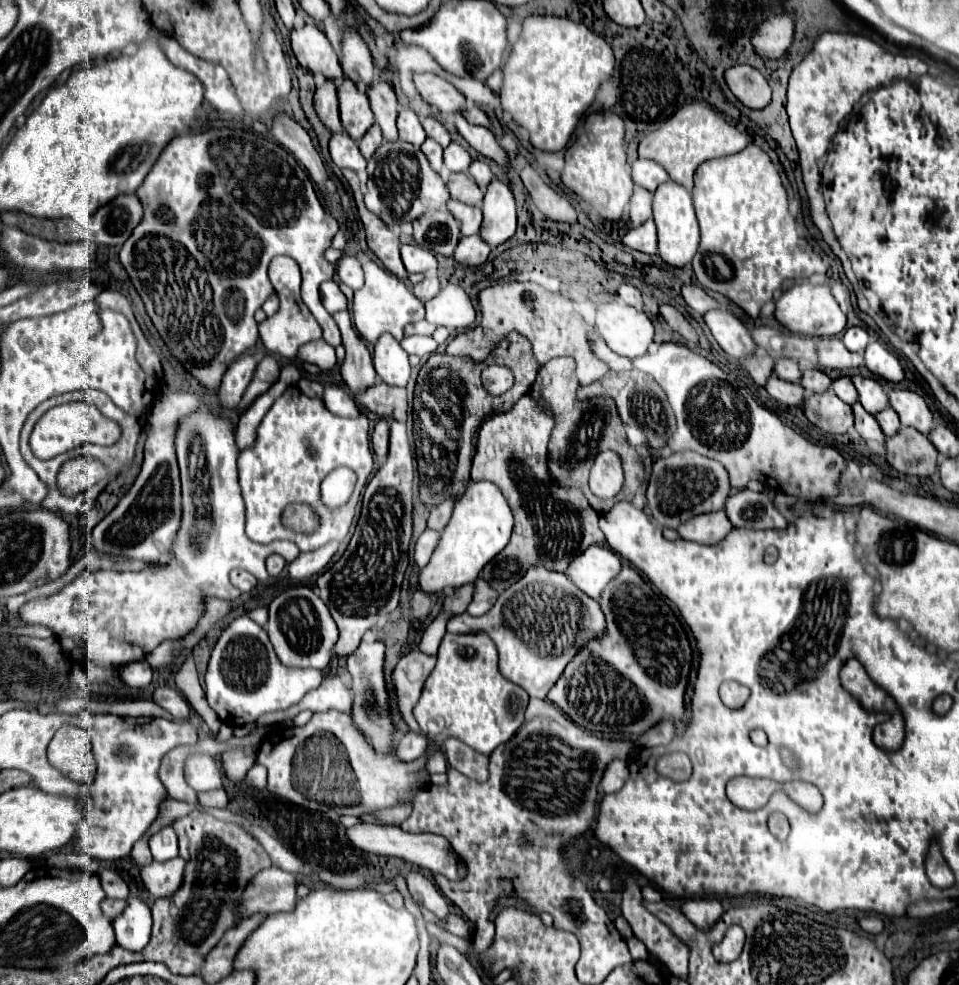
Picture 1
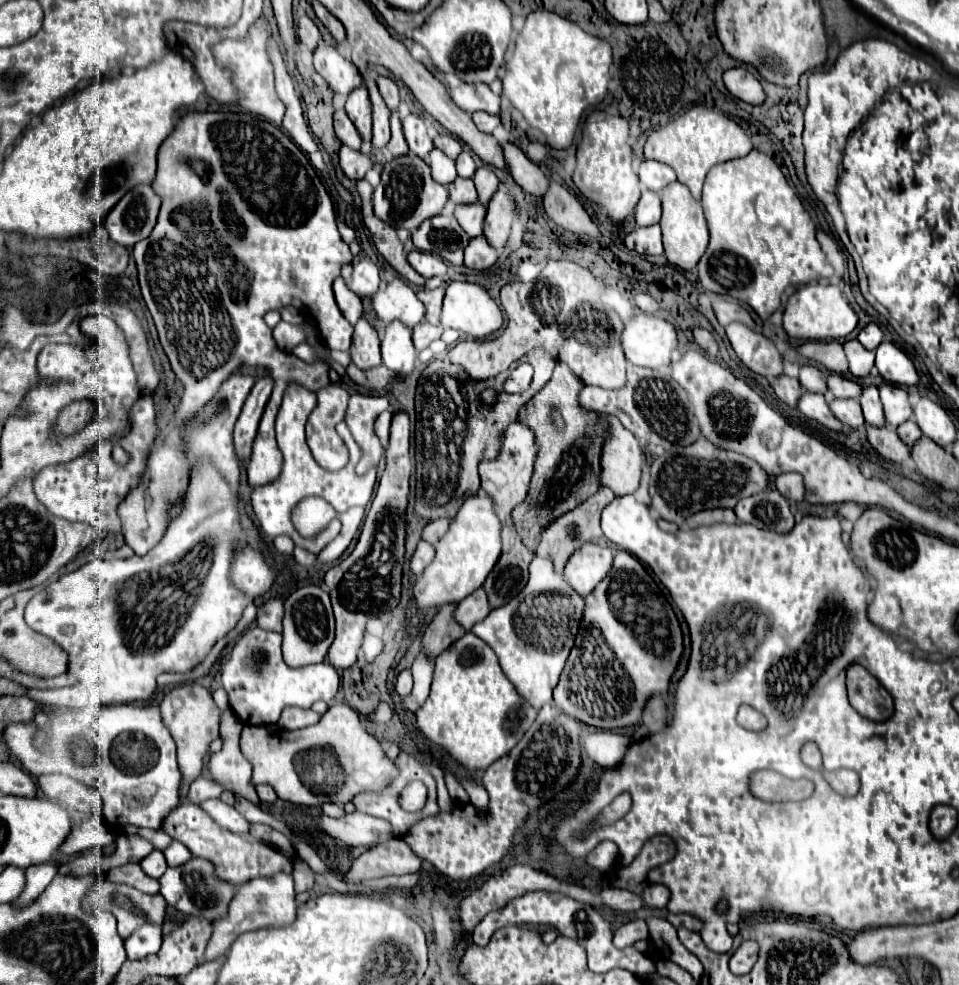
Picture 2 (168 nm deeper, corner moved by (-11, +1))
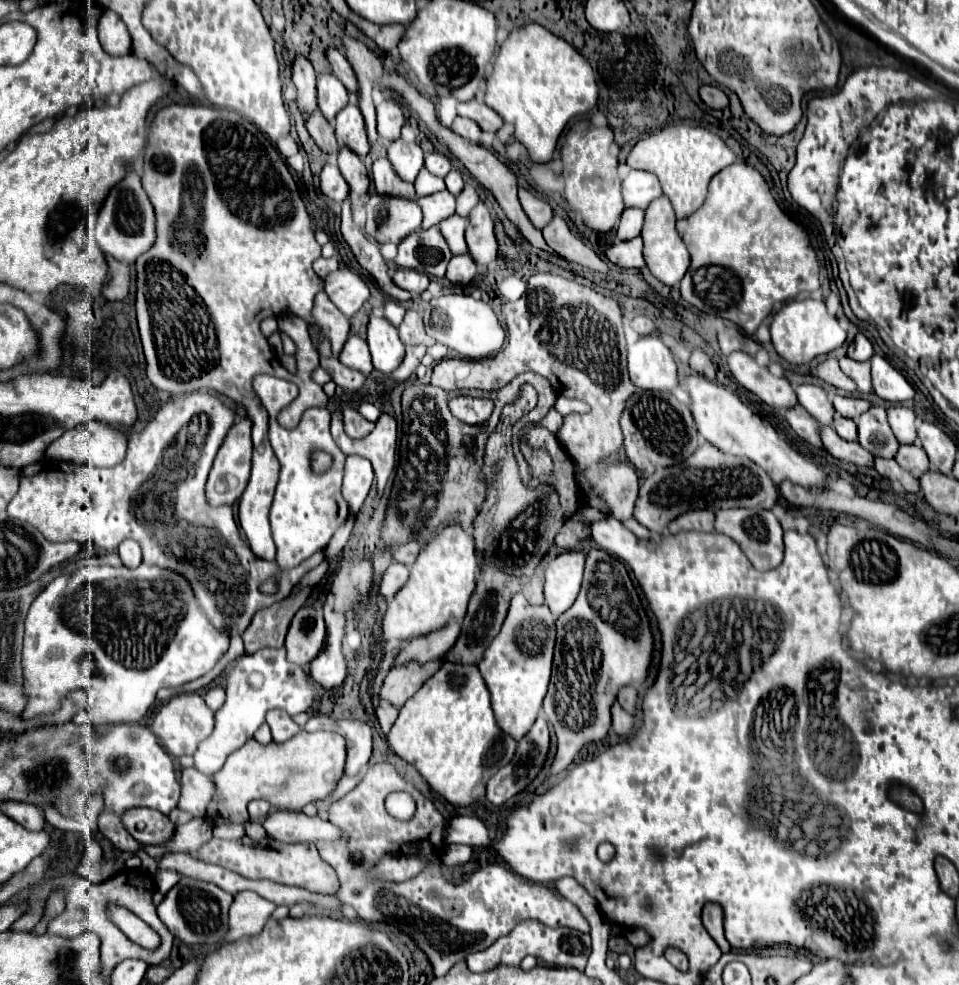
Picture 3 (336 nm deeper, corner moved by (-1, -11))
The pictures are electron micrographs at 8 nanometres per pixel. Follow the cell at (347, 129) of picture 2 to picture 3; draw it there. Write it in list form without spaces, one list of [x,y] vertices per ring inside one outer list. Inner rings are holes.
[[[340,146],[340,154],[338,154],[338,168],[344,176],[344,180],[348,182],[350,186],[350,204],[352,204],[352,210],[356,210],[362,202],[362,194],[368,192],[368,186],[370,186],[370,180],[368,180],[368,172],[362,164],[362,160],[346,146]]]

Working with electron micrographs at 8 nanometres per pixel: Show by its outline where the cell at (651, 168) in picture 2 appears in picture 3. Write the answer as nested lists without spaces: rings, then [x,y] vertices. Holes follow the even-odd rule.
[[[630,170],[630,174],[622,182],[622,196],[626,206],[644,210],[654,198],[662,196],[662,188],[654,174],[644,170]]]

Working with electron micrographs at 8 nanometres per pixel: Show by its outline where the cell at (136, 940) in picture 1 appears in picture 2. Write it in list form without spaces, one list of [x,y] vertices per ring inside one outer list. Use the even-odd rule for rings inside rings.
[[[144,922],[142,928],[136,928],[132,936],[124,940],[124,948],[130,960],[140,960],[148,954],[156,954],[162,944],[162,928],[152,922]]]

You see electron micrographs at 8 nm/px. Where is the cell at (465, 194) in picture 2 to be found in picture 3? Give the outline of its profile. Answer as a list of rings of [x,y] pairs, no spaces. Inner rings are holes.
[[[442,190],[442,192],[430,194],[430,196],[418,198],[418,206],[422,208],[422,214],[424,214],[422,230],[426,230],[426,228],[440,224],[442,220],[446,220],[454,214],[456,198],[448,190]]]

